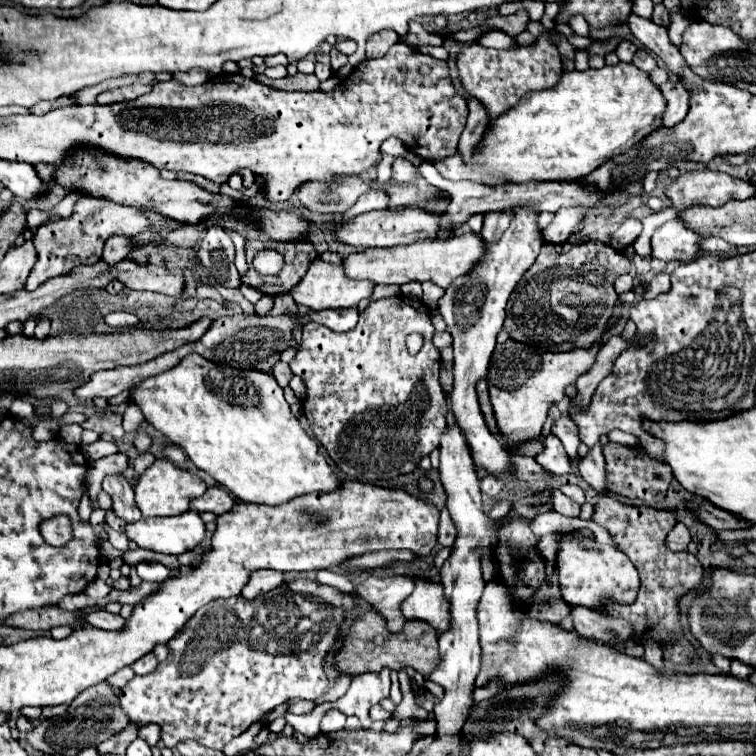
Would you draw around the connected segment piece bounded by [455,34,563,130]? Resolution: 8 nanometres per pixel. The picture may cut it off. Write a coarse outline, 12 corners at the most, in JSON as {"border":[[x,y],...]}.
{"border":[[549,34],[511,50],[465,44],[463,90],[489,122],[563,74]]}

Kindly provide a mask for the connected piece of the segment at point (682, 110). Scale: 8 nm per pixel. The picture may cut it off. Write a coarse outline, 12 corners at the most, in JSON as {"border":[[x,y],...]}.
{"border":[[683,80],[661,84],[667,100],[663,126],[687,116],[689,92]]}

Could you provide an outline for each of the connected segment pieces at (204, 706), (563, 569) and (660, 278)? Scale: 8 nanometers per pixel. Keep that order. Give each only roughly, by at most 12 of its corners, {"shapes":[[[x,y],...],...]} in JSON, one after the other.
{"shapes":[[[357,598],[211,600],[121,690],[163,744],[223,750],[317,700]],[[557,532],[567,604],[631,604],[639,574],[593,536]],[[661,272],[645,288],[645,298],[667,292],[669,274]]]}

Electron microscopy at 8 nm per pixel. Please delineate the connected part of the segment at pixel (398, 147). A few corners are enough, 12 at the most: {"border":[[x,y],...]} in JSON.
{"border":[[387,138],[381,144],[383,154],[405,156],[405,144],[397,138]]}

